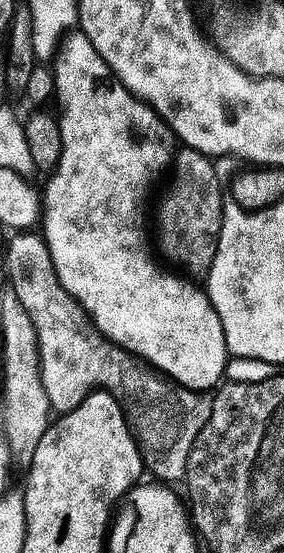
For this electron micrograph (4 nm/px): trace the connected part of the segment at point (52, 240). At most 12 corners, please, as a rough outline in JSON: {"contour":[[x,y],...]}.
{"contour":[[82,33],[54,74],[42,191],[56,276],[182,387],[230,358],[192,281],[152,260],[176,136]]}

